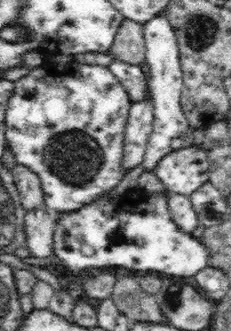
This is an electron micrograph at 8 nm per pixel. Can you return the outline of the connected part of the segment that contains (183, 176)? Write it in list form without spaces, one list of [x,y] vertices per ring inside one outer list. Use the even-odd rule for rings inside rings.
[[[194,144],[166,154],[158,161],[154,173],[170,194],[191,195],[211,180],[206,151]]]

